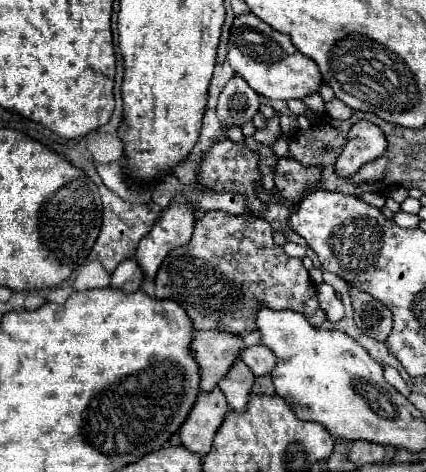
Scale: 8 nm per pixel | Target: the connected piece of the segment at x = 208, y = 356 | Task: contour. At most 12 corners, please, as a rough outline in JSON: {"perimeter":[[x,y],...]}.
{"perimeter":[[196,331],[202,391],[212,391],[246,349],[240,335]]}

